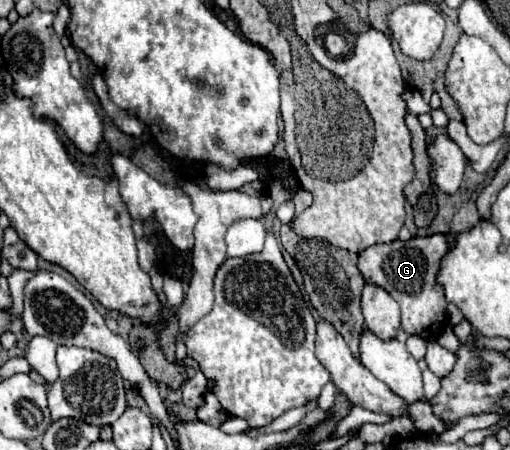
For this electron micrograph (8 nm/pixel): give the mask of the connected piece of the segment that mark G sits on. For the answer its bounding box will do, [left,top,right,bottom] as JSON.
[357,234,447,340]

